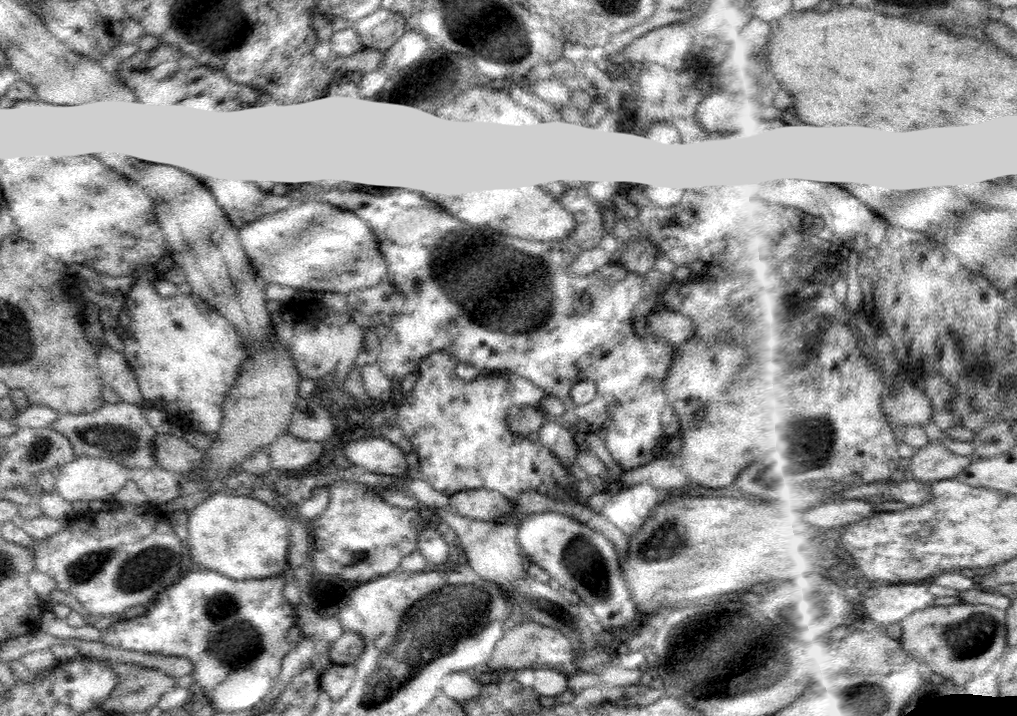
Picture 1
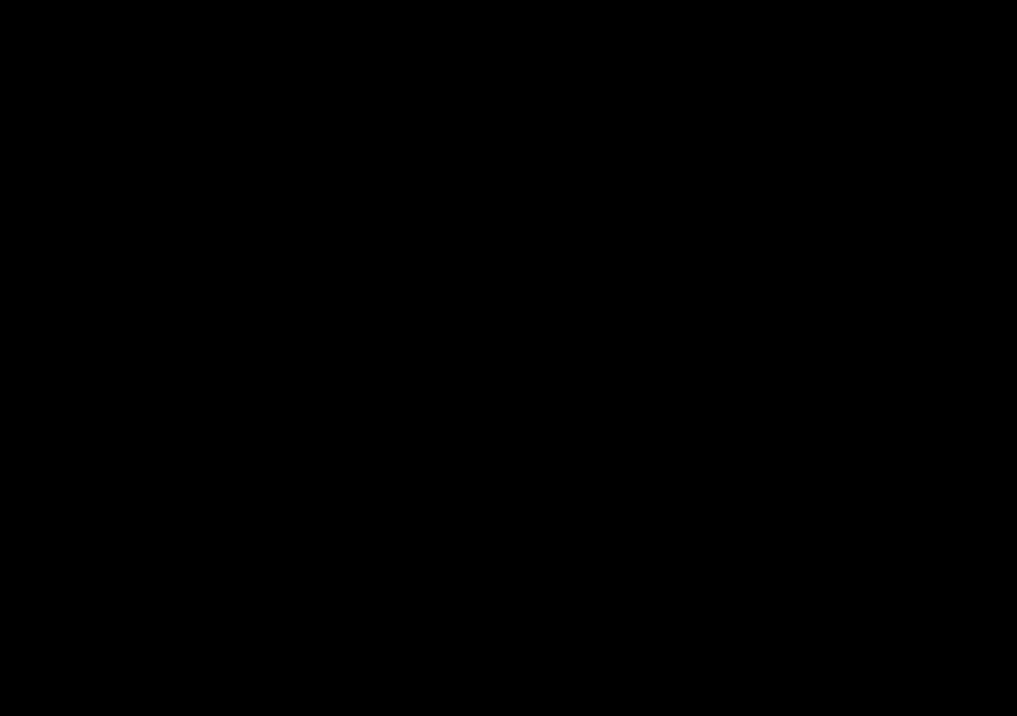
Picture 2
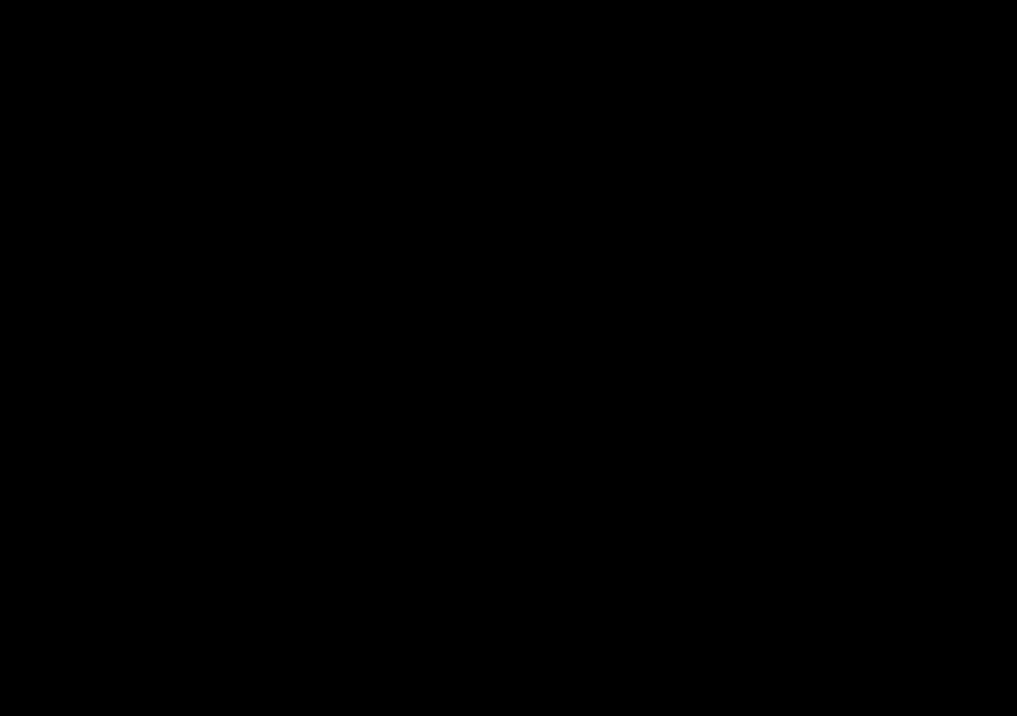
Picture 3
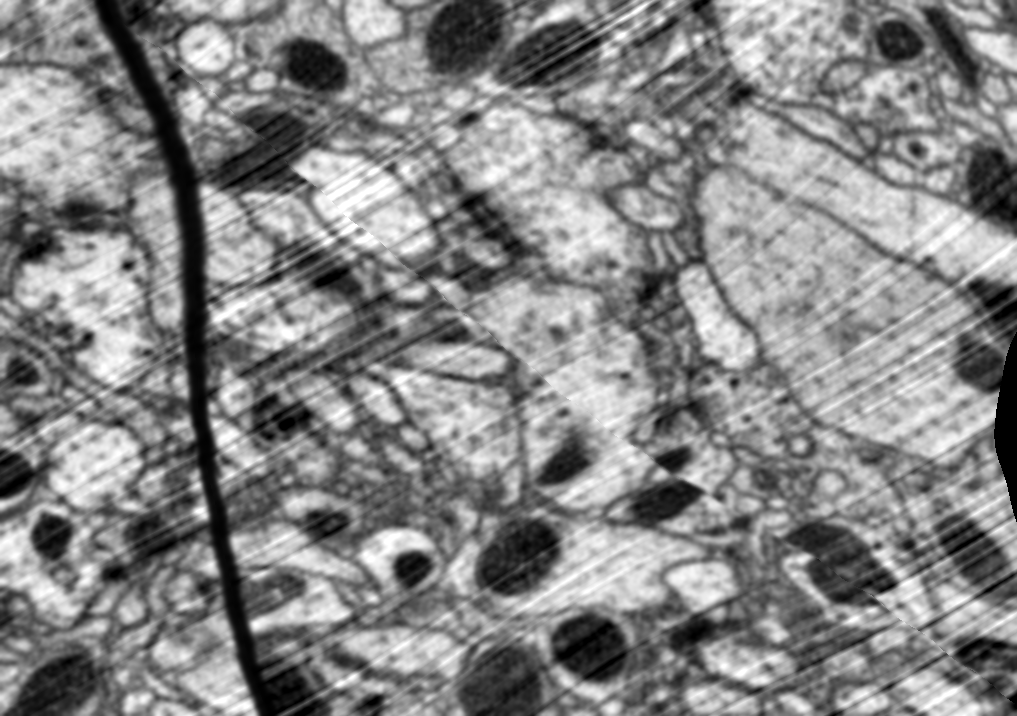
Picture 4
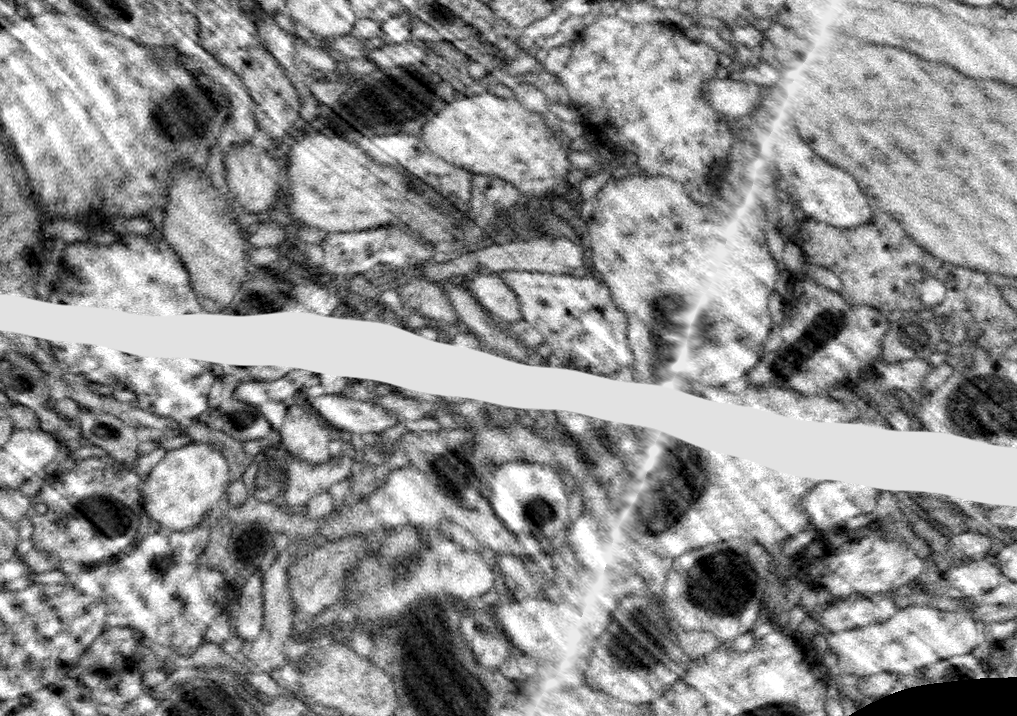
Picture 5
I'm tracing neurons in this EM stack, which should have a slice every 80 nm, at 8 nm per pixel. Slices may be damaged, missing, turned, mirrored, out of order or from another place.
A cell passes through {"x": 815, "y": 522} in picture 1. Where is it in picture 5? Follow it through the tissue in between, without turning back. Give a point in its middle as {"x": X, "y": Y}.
{"x": 834, "y": 503}

